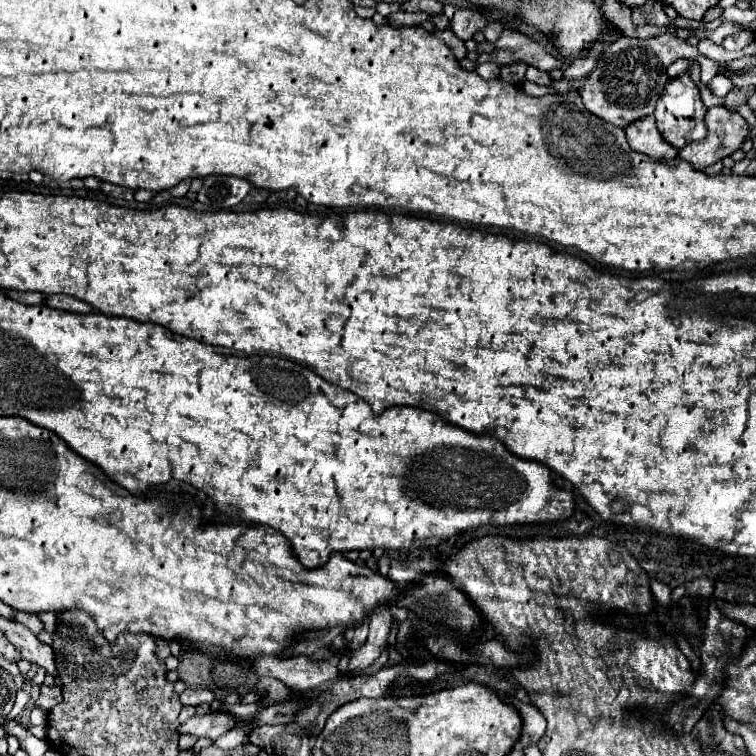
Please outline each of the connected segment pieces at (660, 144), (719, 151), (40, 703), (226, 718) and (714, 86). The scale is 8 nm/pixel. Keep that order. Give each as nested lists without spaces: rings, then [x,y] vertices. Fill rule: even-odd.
[[[645,116],[635,124],[629,124],[625,132],[629,146],[635,152],[641,152],[653,160],[671,160],[677,156],[677,148],[673,148],[663,140],[661,132],[655,126],[653,116]]]
[[[713,106],[705,114],[707,138],[699,142],[689,142],[679,150],[679,158],[693,164],[697,170],[705,170],[715,162],[741,150],[743,142],[749,138],[749,126],[739,112],[731,112],[725,106]]]
[[[42,684],[40,686],[40,696],[35,704],[37,707],[49,711],[53,706],[59,704],[62,699],[62,691],[59,686],[51,687]]]
[[[211,712],[205,716],[193,716],[189,722],[185,722],[179,728],[179,732],[181,734],[191,732],[191,734],[197,734],[199,738],[205,736],[205,738],[217,740],[221,734],[235,728],[235,724],[237,724],[237,720],[229,712]]]
[[[711,80],[709,86],[711,86],[711,92],[715,96],[727,96],[733,88],[733,82],[731,80]]]

